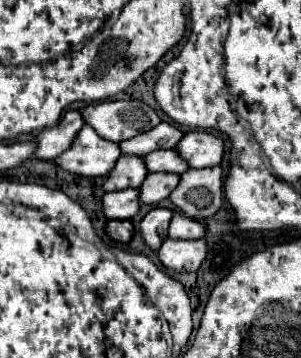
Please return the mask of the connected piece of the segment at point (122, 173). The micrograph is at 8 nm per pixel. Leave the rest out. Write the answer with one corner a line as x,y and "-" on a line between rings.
121,155
113,173
105,183
105,191
117,191
127,187
139,187
147,177
147,167
139,155

